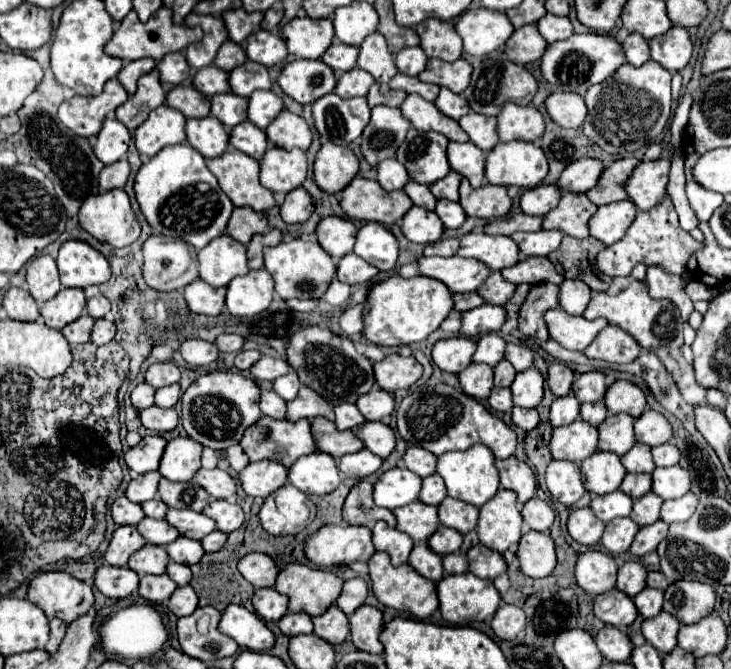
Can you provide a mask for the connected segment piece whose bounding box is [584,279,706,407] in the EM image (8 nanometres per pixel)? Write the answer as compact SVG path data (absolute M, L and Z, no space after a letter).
M632 281L622 293L618 295L608 295L608 293L598 293L596 297L592 297L588 309L584 311L584 317L588 319L596 319L596 317L606 317L612 325L622 327L624 331L632 333L638 343L642 347L646 347L648 351L654 351L660 361L666 365L666 369L672 373L674 381L680 387L682 397L690 403L690 405L706 405L706 389L700 387L694 379L694 369L692 365L688 365L682 357L682 317L678 307L668 301L668 299L652 299L648 293L648 285L644 281Z

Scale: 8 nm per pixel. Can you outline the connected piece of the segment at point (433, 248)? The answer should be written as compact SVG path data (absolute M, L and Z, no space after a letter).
M444 239L444 241L436 241L432 245L426 245L424 249L424 255L440 255L440 257L452 257L456 255L460 247L460 241L458 239Z

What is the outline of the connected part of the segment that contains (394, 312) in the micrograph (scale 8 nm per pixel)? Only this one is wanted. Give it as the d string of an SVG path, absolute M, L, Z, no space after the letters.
M392 275L370 289L364 307L364 335L368 341L376 345L410 345L424 341L430 333L434 333L454 309L454 301L452 291L442 281L424 275L412 279Z

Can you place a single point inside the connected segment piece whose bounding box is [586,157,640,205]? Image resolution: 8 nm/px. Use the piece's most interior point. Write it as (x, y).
(612, 187)

